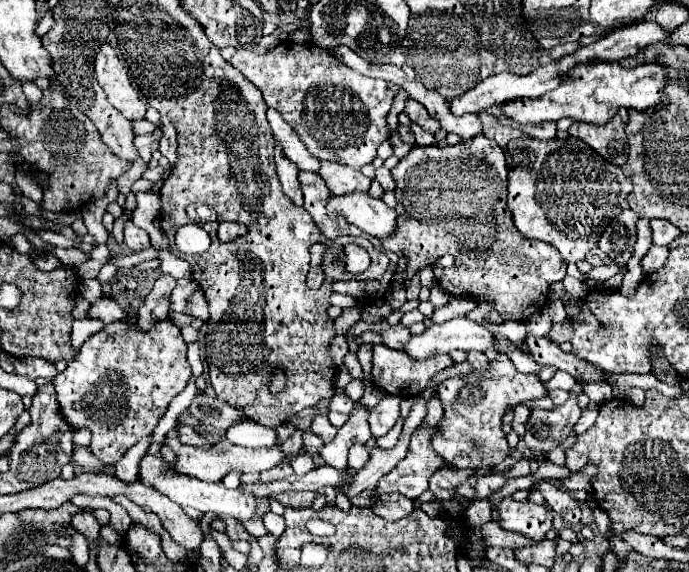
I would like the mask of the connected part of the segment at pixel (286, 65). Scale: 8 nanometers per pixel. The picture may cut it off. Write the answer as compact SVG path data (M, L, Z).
M282 41L268 53L254 53L246 49L238 49L234 57L230 59L230 65L236 67L248 81L252 81L264 95L264 101L268 107L274 107L284 121L292 125L292 129L300 135L306 149L320 161L334 161L342 163L354 169L364 167L366 163L372 163L376 157L376 149L382 141L388 139L388 111L394 101L394 91L382 81L382 79L370 79L364 75L358 75L344 63L338 63L330 51L322 51L312 41L308 43L294 43L294 41Z

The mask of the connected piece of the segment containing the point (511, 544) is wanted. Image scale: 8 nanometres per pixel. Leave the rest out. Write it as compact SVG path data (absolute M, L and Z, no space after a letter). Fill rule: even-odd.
M494 521L484 523L480 529L482 529L482 541L488 543L488 545L506 547L506 549L512 549L512 551L532 545L532 539L528 539L528 537L524 537L524 535L520 535L520 533L506 531L506 529L502 529L498 523L494 523Z

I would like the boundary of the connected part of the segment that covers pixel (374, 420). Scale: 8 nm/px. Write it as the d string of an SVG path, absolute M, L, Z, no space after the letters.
M386 395L368 415L370 431L374 437L386 435L400 417L400 399L394 395Z

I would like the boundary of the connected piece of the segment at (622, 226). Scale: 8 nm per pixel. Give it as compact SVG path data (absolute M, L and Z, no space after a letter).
M622 209L618 217L610 221L610 225L604 229L598 247L620 265L626 265L630 257L634 255L634 243L636 243L636 221L638 215L632 209Z

